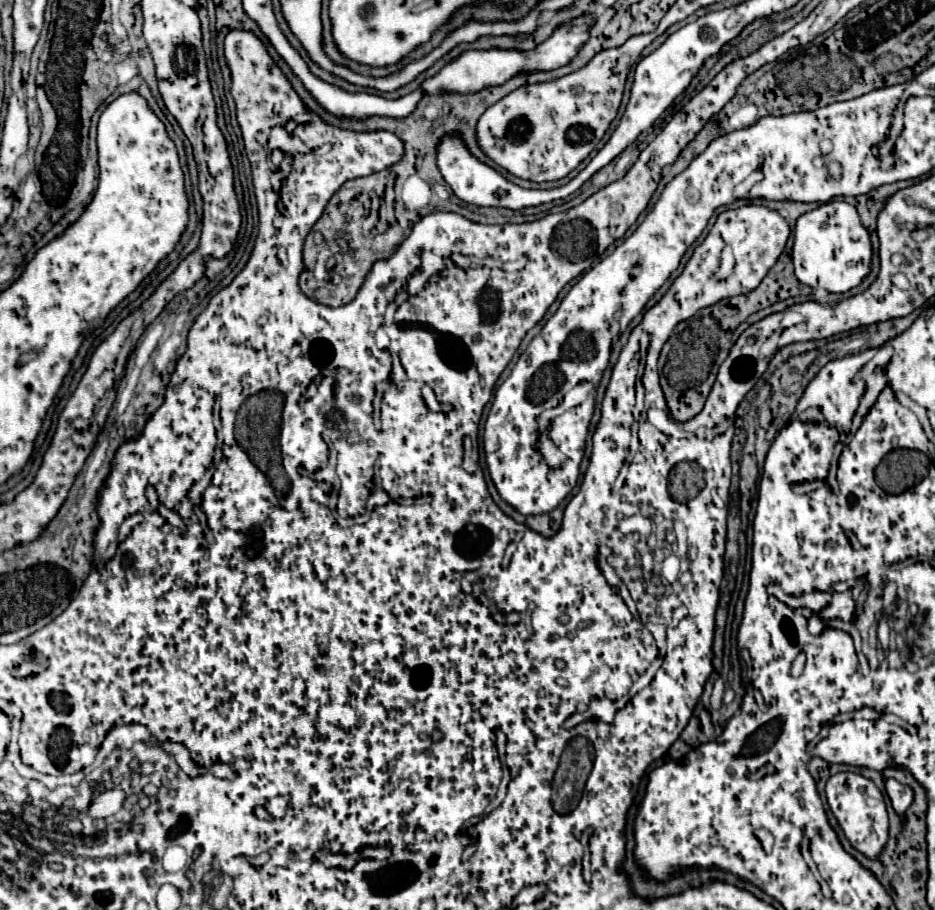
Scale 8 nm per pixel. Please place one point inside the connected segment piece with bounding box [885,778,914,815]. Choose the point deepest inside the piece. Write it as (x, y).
(901, 796)

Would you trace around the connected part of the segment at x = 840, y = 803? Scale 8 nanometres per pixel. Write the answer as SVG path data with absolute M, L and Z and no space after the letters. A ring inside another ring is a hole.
M836 773L826 783L826 797L834 817L838 819L852 847L856 847L860 853L864 853L870 859L880 855L880 851L888 841L888 813L884 797L880 789L874 785L874 781L858 773Z

